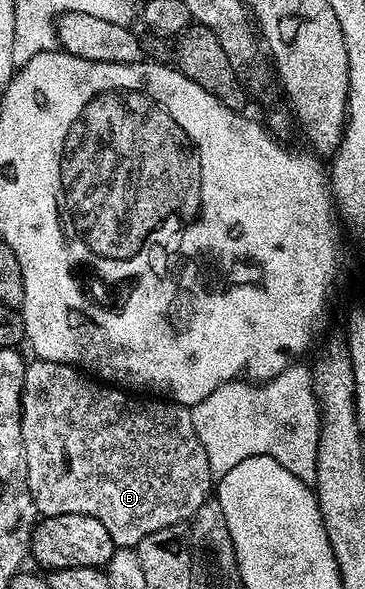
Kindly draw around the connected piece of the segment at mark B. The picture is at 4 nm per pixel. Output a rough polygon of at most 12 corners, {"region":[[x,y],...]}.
{"region":[[24,369],[37,512],[116,547],[213,494],[191,410]]}

